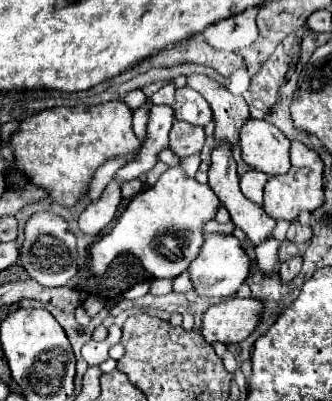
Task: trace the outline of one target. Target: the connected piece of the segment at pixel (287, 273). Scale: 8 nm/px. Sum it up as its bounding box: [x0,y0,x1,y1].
[279,258,301,282]

